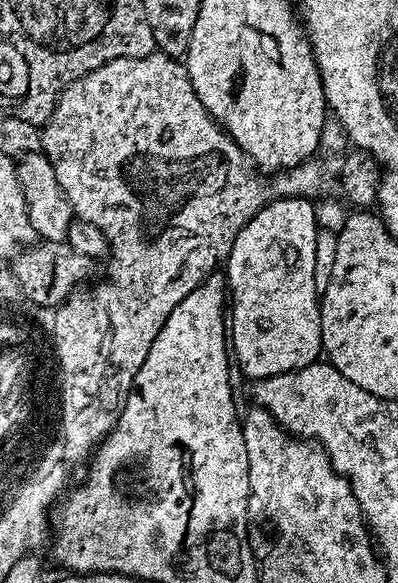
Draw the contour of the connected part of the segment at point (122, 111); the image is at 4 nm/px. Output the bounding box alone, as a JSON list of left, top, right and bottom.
[40,50,266,377]

